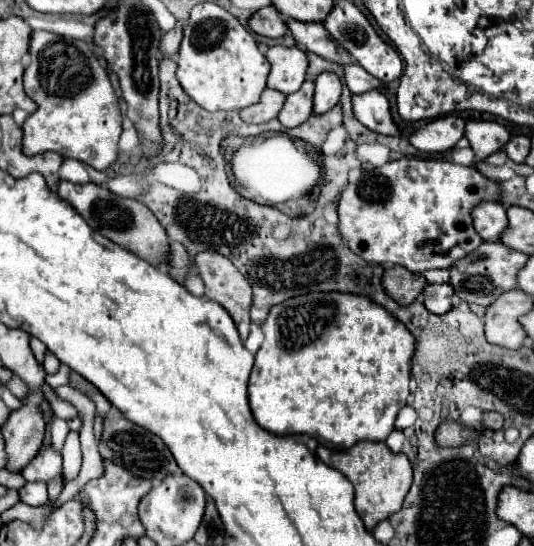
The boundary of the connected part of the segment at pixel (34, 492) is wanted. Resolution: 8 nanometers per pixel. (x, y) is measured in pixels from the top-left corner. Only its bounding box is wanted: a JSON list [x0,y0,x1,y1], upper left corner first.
[20,482,48,506]

